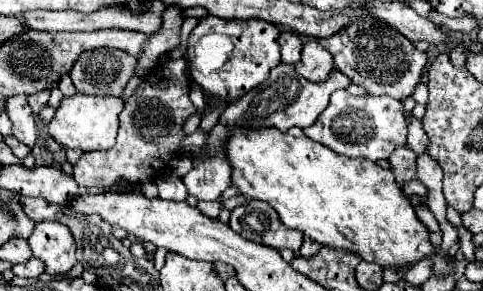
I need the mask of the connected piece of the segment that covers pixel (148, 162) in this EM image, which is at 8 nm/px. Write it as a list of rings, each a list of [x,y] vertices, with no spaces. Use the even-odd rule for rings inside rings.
[[[175,60],[171,70],[171,84],[175,88],[157,88],[143,84],[127,102],[123,112],[119,114],[119,134],[113,148],[103,152],[81,152],[81,150],[67,150],[67,160],[73,166],[75,182],[81,186],[91,188],[113,188],[119,178],[129,180],[131,184],[141,184],[145,180],[153,180],[161,176],[167,168],[175,152],[179,150],[183,134],[183,122],[195,114],[195,106],[189,100],[189,76],[187,76],[187,62]],[[83,154],[83,156],[81,156]]]

